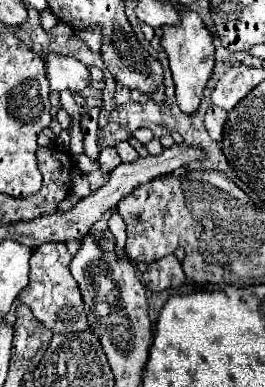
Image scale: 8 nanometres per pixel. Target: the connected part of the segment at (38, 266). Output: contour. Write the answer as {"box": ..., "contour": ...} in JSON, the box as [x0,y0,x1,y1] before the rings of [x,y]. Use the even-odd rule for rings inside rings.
{"box":[19,244,89,334],"contour":[[[43,244],[33,250],[29,260],[31,264],[31,280],[29,286],[19,294],[19,302],[27,304],[33,316],[49,328],[53,334],[69,334],[69,332],[83,332],[89,330],[87,314],[83,308],[83,298],[79,292],[79,284],[69,272],[71,254],[65,244]]]}

